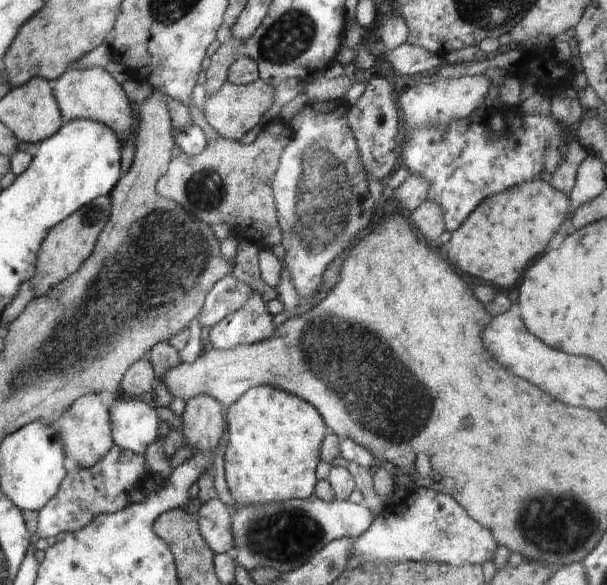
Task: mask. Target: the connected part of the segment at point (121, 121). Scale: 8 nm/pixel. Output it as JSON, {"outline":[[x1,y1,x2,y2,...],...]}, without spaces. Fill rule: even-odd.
{"outline":[[71,65,55,80,51,88,64,122,81,118,98,121,106,125,112,133,116,133,116,137,123,141,123,145,126,137,136,131,138,119,134,116,129,98,121,85,103,68,80,69]]}

